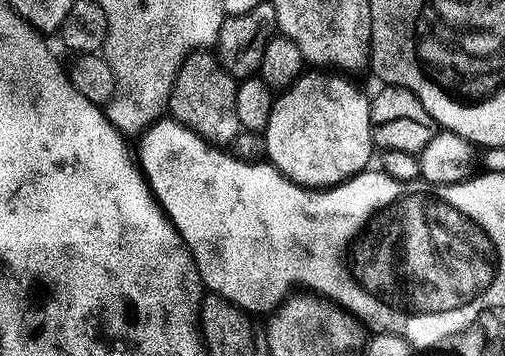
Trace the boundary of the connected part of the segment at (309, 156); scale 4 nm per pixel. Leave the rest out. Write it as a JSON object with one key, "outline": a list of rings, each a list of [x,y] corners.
{"outline":[[[310,69],[275,98],[264,132],[266,159],[292,182],[301,183],[307,189],[337,187],[371,166],[370,154],[376,151],[370,136],[371,96],[365,95],[350,79],[353,78],[330,69]]]}

